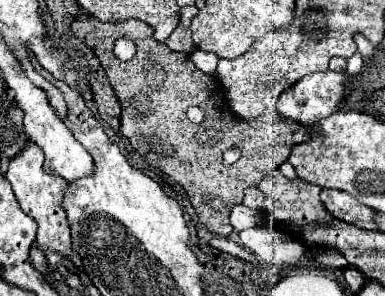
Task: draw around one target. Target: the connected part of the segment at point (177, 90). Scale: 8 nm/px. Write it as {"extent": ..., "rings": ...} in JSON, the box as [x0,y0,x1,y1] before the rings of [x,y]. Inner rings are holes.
{"extent":[71,17,311,237],"rings":[[[87,17],[73,21],[71,31],[93,49],[101,67],[105,69],[121,105],[121,133],[129,139],[131,147],[149,165],[161,169],[185,189],[199,221],[205,225],[205,229],[219,237],[231,235],[233,227],[229,223],[229,213],[235,205],[243,203],[245,189],[257,187],[267,175],[273,175],[273,171],[287,161],[291,147],[311,137],[309,131],[299,123],[277,117],[279,113],[275,107],[269,107],[253,121],[235,117],[227,107],[223,89],[217,89],[221,83],[195,69],[187,53],[155,49],[157,41],[153,41],[153,29],[139,19],[101,23],[93,17]],[[121,37],[131,39],[137,47],[137,53],[131,61],[119,61],[113,55],[113,45]],[[191,105],[205,109],[207,115],[201,125],[193,125],[187,119],[185,111]],[[229,149],[239,149],[241,159],[231,167],[225,167],[223,153]]]}

